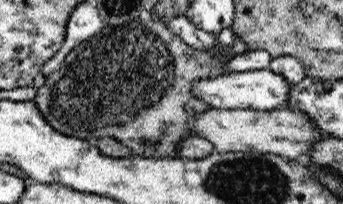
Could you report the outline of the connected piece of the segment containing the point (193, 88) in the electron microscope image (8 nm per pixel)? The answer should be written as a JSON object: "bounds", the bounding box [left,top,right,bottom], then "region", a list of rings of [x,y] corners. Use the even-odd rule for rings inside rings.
{"bounds":[190,68,291,111],"region":[[[270,68],[255,69],[236,73],[223,73],[218,77],[204,77],[190,83],[190,92],[196,98],[206,103],[208,109],[243,109],[254,111],[270,111],[283,107],[288,99],[291,85],[284,80],[284,76],[274,73]]]}

